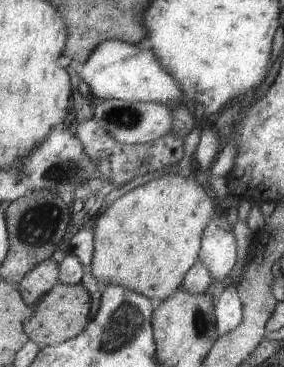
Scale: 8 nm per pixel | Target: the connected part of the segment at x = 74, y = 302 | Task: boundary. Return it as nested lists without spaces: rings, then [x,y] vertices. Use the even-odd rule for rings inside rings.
[[[82,283],[61,284],[54,286],[53,290],[36,306],[33,318],[25,324],[26,333],[31,340],[46,347],[61,344],[81,334],[89,324],[90,312],[92,312],[92,294]]]

